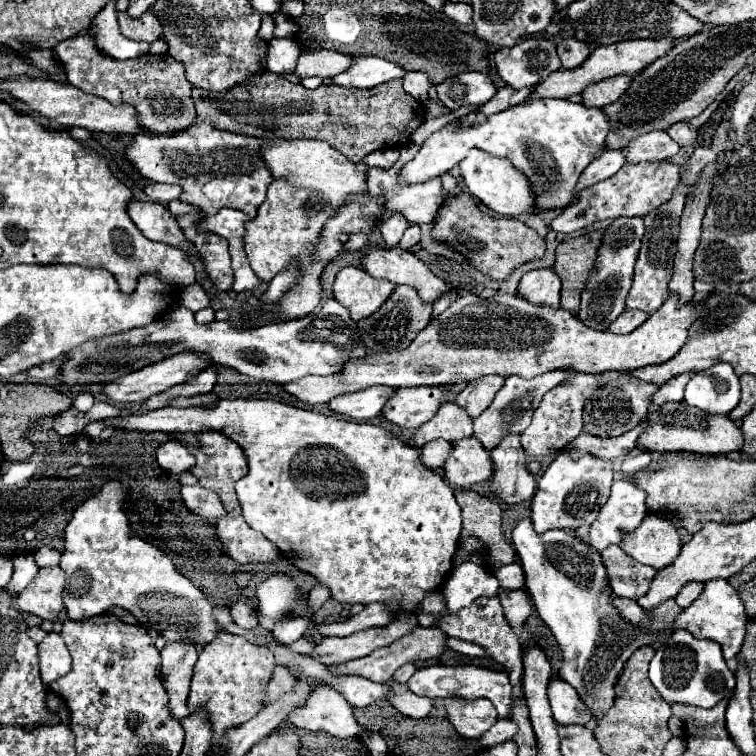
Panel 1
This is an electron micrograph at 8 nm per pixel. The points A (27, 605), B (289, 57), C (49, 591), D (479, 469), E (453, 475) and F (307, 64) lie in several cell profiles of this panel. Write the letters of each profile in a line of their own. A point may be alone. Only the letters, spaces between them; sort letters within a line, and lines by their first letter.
A C
B
D E
F

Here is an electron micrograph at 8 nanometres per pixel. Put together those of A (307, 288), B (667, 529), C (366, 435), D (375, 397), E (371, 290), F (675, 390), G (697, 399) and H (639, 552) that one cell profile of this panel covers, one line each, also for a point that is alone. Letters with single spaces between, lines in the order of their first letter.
A
B H
C
D
E
F
G

